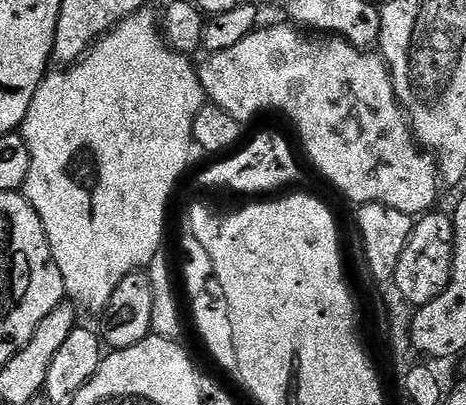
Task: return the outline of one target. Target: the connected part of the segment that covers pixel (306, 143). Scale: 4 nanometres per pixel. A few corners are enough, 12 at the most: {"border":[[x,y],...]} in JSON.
{"border":[[261,26],[198,67],[242,125],[281,111],[352,205],[437,206],[379,54]]}

